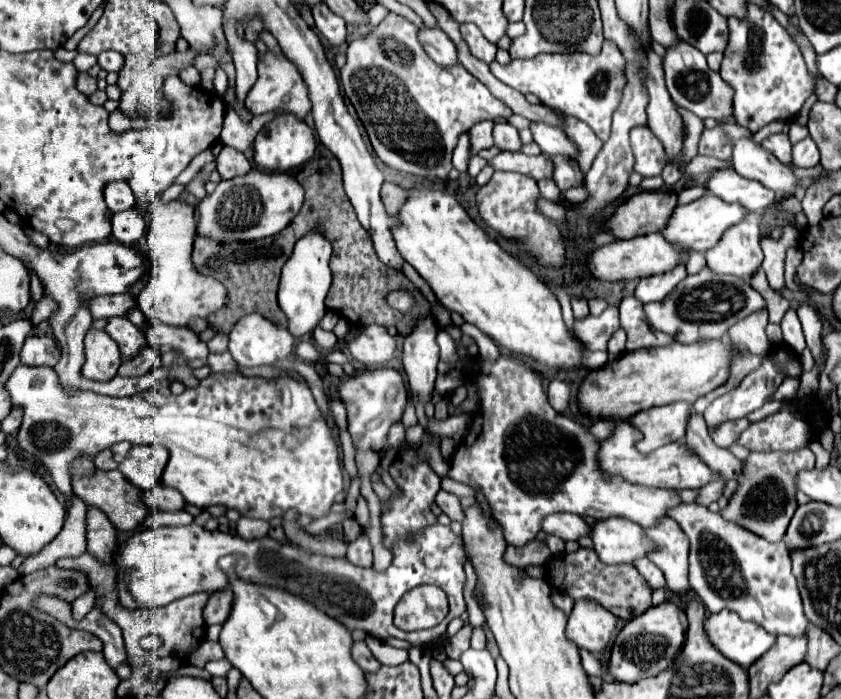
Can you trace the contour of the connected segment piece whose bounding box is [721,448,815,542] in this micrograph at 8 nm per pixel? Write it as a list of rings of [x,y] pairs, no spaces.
[[[801,448],[797,452],[751,452],[745,460],[743,480],[733,500],[729,500],[729,506],[721,510],[721,516],[743,524],[743,528],[765,536],[769,542],[779,542],[797,510],[795,474],[803,468],[815,468],[815,454],[809,448]]]

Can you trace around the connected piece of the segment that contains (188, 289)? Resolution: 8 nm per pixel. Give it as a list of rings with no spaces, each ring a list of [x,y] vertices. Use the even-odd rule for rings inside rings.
[[[175,198],[169,202],[155,200],[149,206],[149,260],[151,260],[151,278],[137,296],[137,306],[143,310],[147,320],[181,320],[181,326],[187,326],[191,318],[209,318],[215,314],[227,300],[225,286],[213,276],[197,272],[191,262],[191,250],[195,240],[195,206]]]

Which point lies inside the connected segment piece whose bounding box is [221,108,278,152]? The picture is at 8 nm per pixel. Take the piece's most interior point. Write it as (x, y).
(235, 133)

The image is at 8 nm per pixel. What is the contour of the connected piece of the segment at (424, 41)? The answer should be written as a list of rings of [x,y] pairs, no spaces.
[[[423,24],[419,28],[419,42],[421,42],[423,50],[427,52],[427,56],[431,60],[435,60],[437,64],[441,64],[441,66],[457,64],[455,44],[451,44],[449,36],[441,28],[429,28]]]

